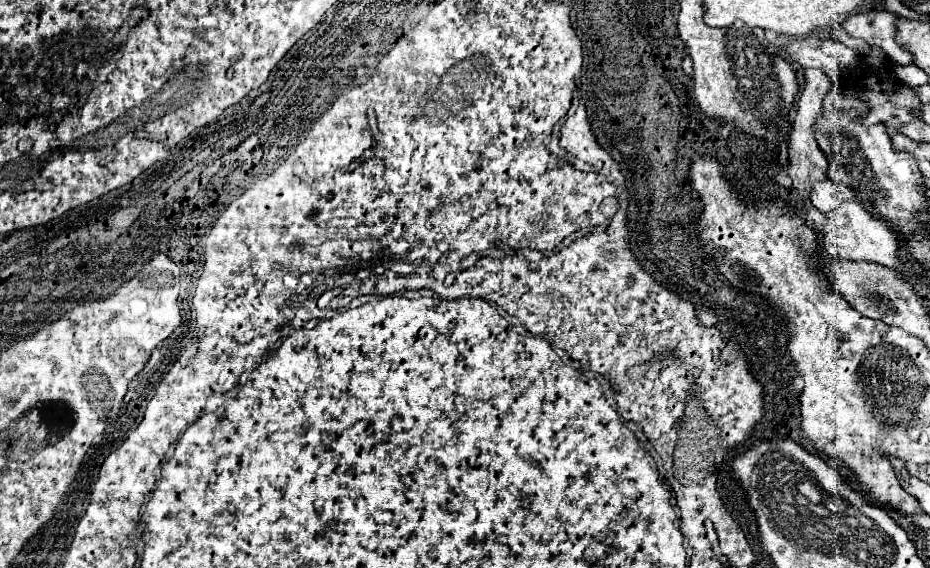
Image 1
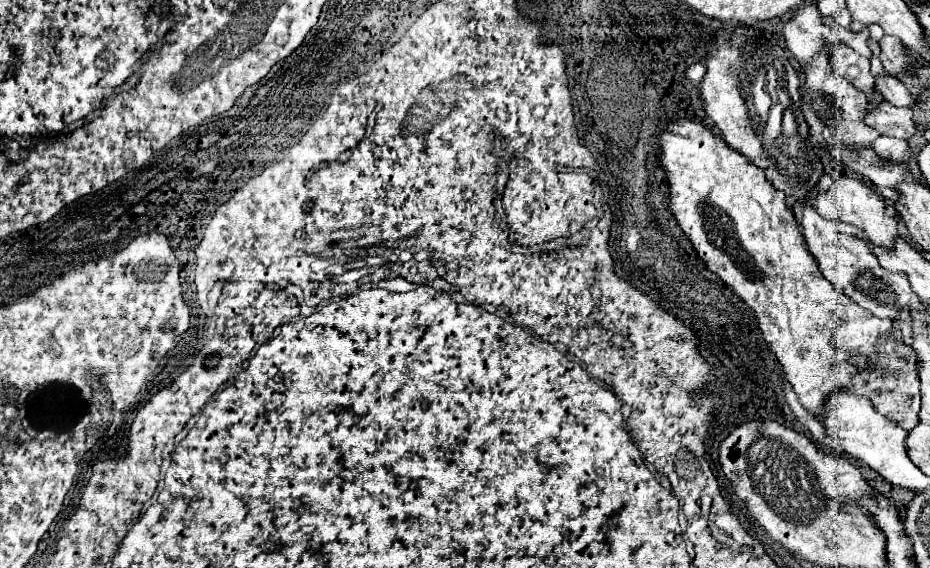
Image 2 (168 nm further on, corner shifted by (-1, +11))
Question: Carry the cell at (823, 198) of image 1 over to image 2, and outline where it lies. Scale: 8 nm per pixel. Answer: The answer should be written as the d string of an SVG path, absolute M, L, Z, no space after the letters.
M840 177L836 179L834 187L820 193L820 201L816 201L816 211L832 221L838 223L850 223L864 231L864 237L882 249L894 249L894 239L898 235L898 219L886 217L886 203L880 195L872 195L872 189L858 179L852 177Z

